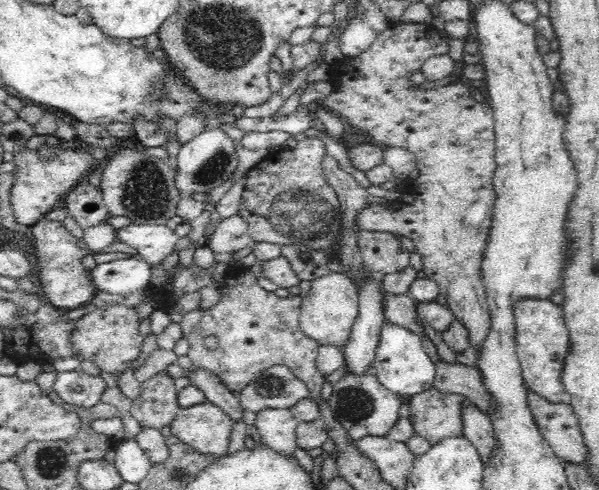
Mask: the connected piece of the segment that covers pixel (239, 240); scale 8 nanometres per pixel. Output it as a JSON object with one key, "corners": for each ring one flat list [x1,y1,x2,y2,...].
{"corners":[[236,214,225,218,218,224,214,234,209,238,208,247,212,249,214,254,218,252,235,253,251,244,253,241,249,234,248,222]]}

